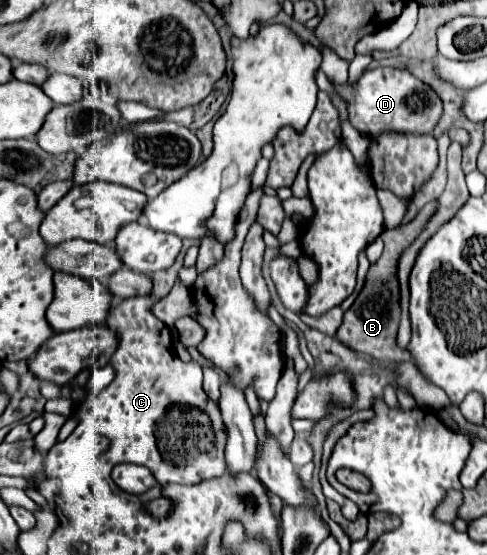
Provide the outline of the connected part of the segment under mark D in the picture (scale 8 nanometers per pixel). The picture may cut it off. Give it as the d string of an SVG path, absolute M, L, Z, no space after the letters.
M368 69L356 83L332 83L332 87L336 89L338 97L346 101L350 125L366 137L376 137L384 129L400 133L432 133L436 121L442 115L442 101L438 95L428 85L412 77L406 69Z

